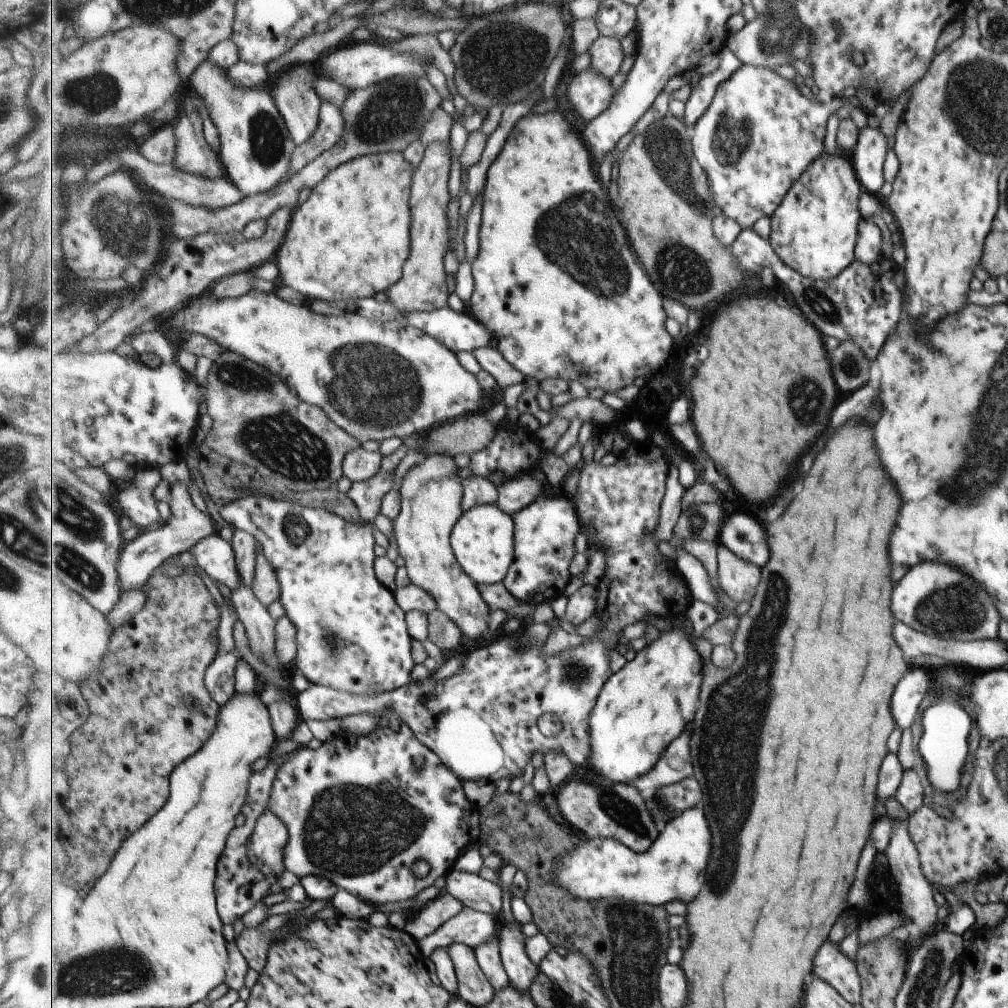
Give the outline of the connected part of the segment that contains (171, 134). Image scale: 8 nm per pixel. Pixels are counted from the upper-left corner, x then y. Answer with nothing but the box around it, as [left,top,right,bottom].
[140,123,177,165]

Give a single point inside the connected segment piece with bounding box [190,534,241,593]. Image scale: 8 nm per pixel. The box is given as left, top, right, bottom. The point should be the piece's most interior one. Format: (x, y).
(216, 556)

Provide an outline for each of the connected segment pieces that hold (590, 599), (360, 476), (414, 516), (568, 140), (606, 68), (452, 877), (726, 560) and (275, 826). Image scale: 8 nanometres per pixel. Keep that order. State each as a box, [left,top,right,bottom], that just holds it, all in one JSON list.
[[565,585,599,626],[344,448,383,482],[393,454,491,640],[470,111,673,393],[588,35,625,78],[445,869,503,918],[718,546,762,602],[250,810,289,879]]

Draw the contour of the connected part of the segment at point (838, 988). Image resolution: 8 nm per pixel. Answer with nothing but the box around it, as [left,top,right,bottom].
[813,944,860,1005]

